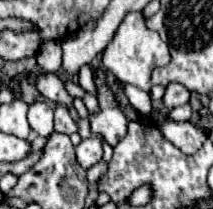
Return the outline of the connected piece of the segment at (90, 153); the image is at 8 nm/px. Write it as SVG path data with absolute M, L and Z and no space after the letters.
M91 136L87 140L81 140L81 144L75 148L77 152L77 162L87 170L91 168L93 164L97 164L101 158L103 158L103 146L101 146L101 140Z

